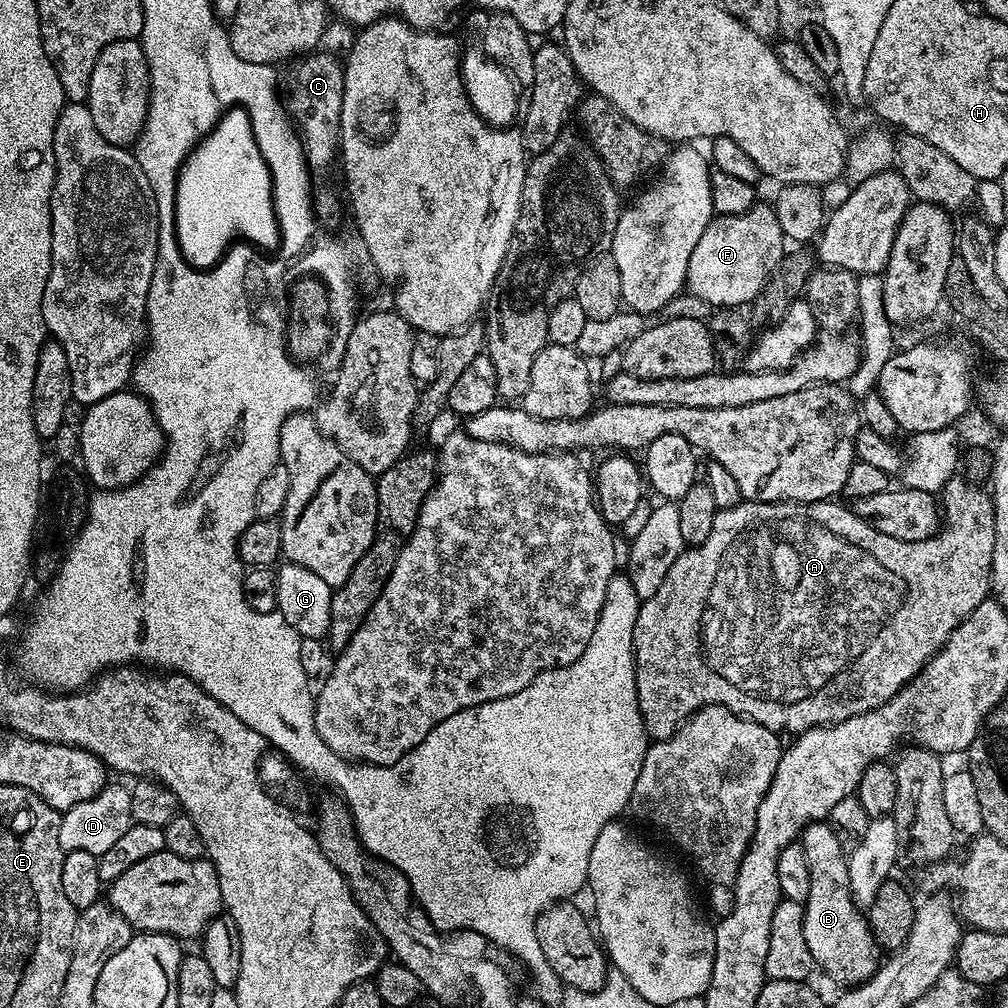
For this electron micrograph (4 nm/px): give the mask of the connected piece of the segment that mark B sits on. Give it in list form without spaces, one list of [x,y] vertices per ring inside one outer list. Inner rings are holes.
[[[815,820],[813,824],[805,826],[800,833],[798,843],[806,854],[806,866],[810,866],[810,894],[804,901],[804,933],[806,934],[806,946],[812,955],[813,965],[824,972],[840,986],[855,986],[876,973],[882,963],[882,949],[876,943],[872,928],[868,925],[868,917],[861,909],[857,908],[852,900],[850,890],[850,878],[848,877],[848,857],[845,845],[832,829],[831,823]]]

